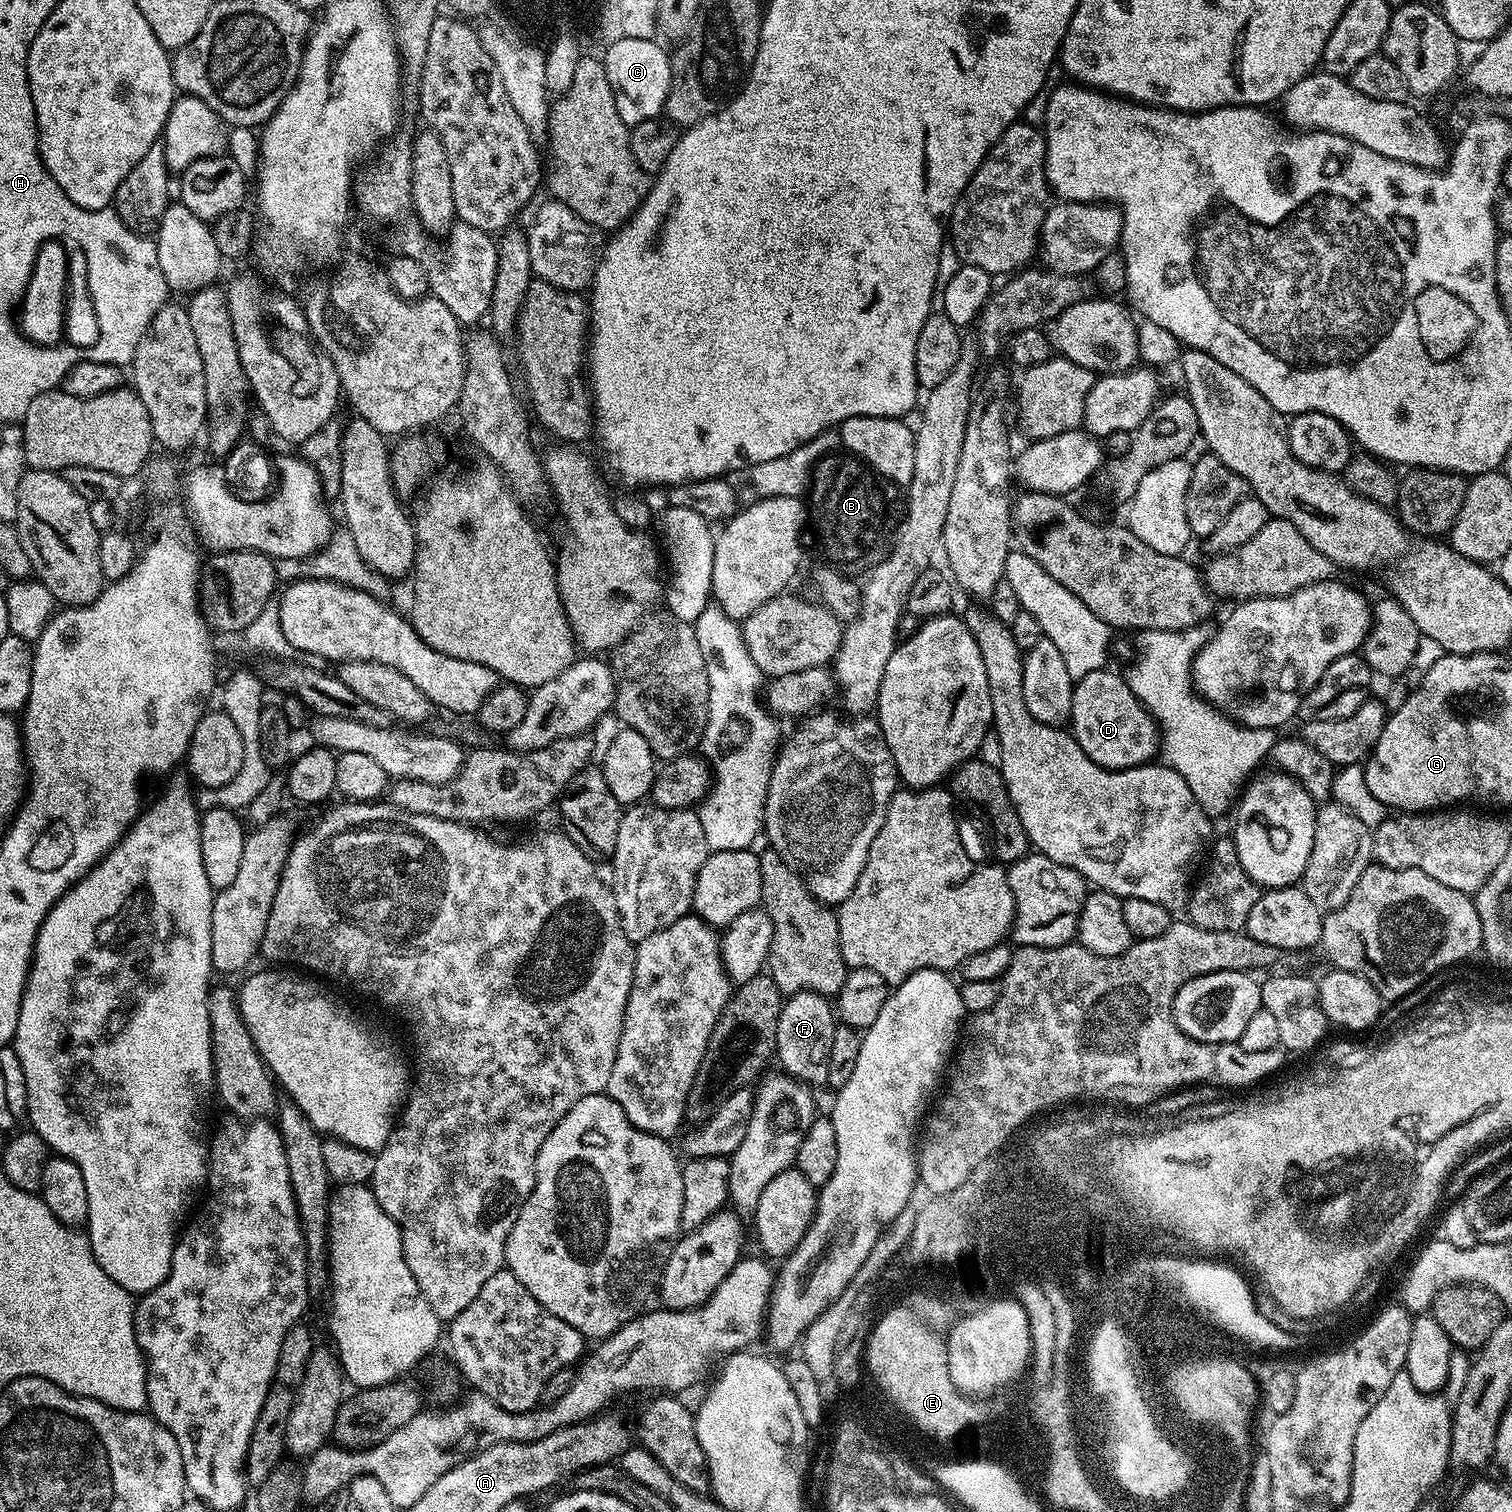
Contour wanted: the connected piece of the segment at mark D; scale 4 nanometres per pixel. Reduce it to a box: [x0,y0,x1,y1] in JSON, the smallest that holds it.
[1070,668,1156,770]

